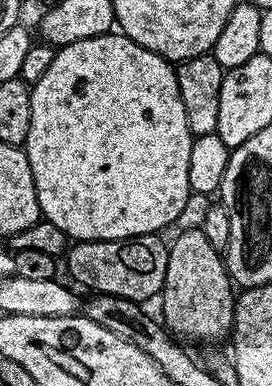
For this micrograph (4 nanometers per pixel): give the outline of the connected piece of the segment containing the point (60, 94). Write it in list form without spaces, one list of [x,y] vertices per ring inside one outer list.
[[[110,33],[100,35],[99,37],[87,37],[83,41],[75,41],[66,47],[56,48],[47,73],[43,73],[43,77],[39,77],[39,81],[32,84],[31,87],[31,129],[27,133],[27,141],[23,148],[27,161],[31,165],[31,177],[35,181],[35,189],[39,197],[39,209],[41,210],[44,222],[50,223],[51,225],[59,225],[59,229],[63,229],[63,233],[68,235],[70,240],[73,241],[84,241],[87,239],[130,239],[136,235],[151,235],[164,232],[164,227],[172,228],[177,222],[183,205],[187,205],[187,197],[191,193],[189,189],[189,166],[191,165],[191,145],[193,144],[194,138],[193,134],[189,132],[187,113],[183,109],[183,101],[179,97],[179,81],[177,80],[174,64],[170,63],[168,59],[164,59],[162,55],[156,55],[147,49],[143,49],[143,45],[131,41],[127,36],[120,33]]]

